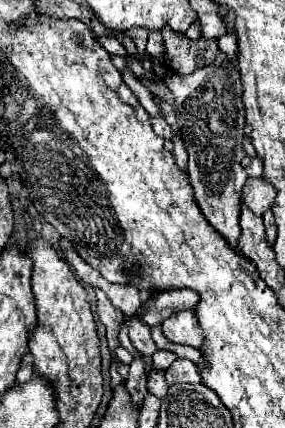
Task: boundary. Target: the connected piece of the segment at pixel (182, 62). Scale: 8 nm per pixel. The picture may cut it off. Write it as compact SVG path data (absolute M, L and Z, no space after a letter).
M162 29L164 39L164 65L168 73L176 75L190 75L194 69L200 69L202 65L216 63L218 57L222 57L222 51L218 49L216 41L190 41L184 33L174 33L172 29Z

